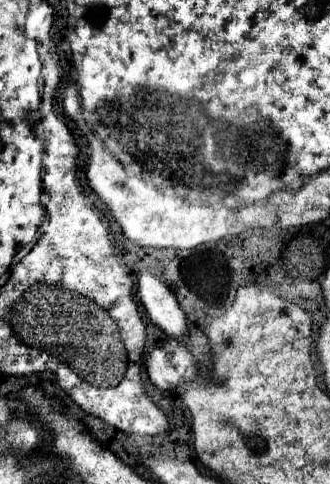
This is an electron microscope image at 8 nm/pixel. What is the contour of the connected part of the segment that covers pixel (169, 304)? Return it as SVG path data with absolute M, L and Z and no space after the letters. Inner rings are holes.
M141 272L137 296L147 310L147 316L153 324L157 324L171 338L189 336L189 320L181 310L175 294L153 274Z

